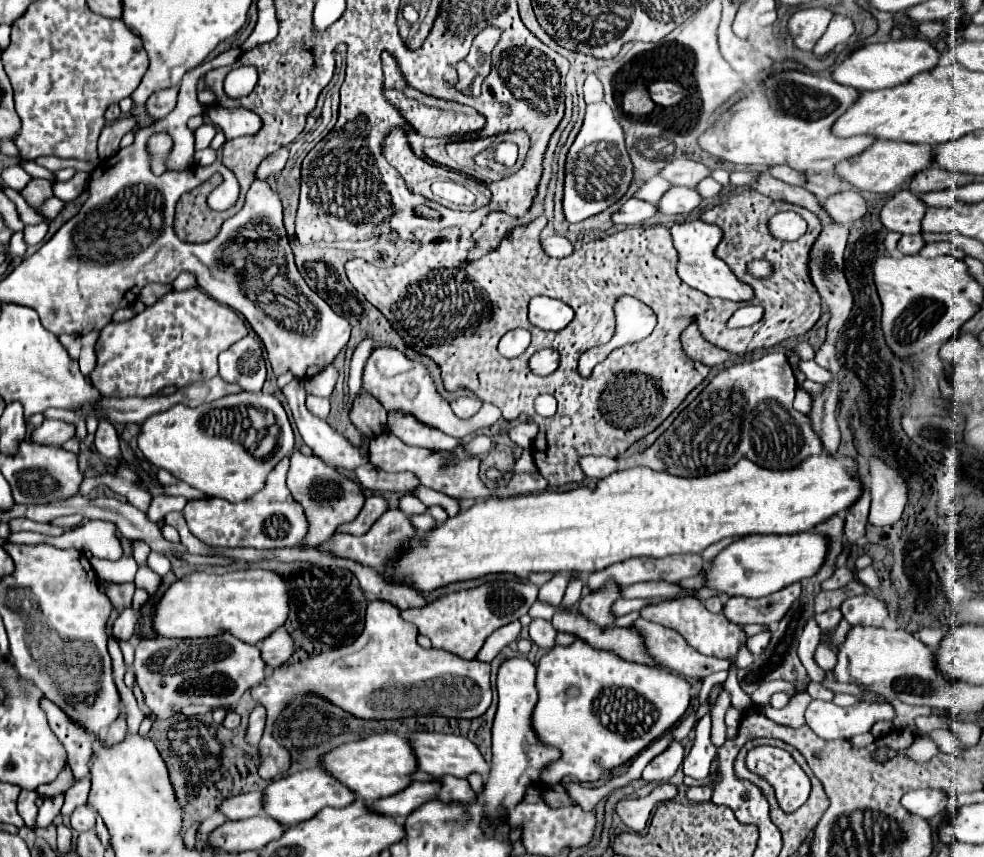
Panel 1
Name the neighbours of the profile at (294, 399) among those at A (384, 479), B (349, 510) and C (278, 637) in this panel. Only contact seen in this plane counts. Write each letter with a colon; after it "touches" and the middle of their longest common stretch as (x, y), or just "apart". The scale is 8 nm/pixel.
A: touches (361, 464)
B: touches (324, 461)
C: apart

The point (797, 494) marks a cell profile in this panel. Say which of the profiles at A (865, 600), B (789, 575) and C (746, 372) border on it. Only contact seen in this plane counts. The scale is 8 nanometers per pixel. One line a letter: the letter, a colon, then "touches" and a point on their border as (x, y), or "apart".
A: apart
B: touches (777, 534)
C: touches (718, 470)

